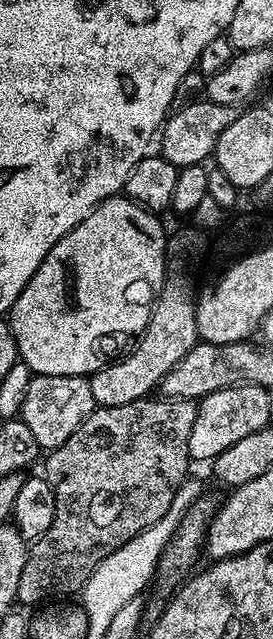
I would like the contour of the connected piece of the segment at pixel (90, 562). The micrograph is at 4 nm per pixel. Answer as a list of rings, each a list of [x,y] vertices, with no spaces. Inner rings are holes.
[[[144,398],[125,406],[97,406],[68,440],[46,453],[42,471],[49,486],[53,486],[57,514],[53,514],[53,526],[27,549],[25,570],[21,570],[21,582],[17,586],[20,605],[42,606],[82,593],[89,574],[93,574],[101,561],[109,558],[113,550],[125,546],[129,538],[137,538],[141,530],[161,522],[165,510],[173,506],[173,494],[177,494],[189,476],[187,464],[192,463],[189,434],[193,434],[197,404],[194,400],[155,399]]]

